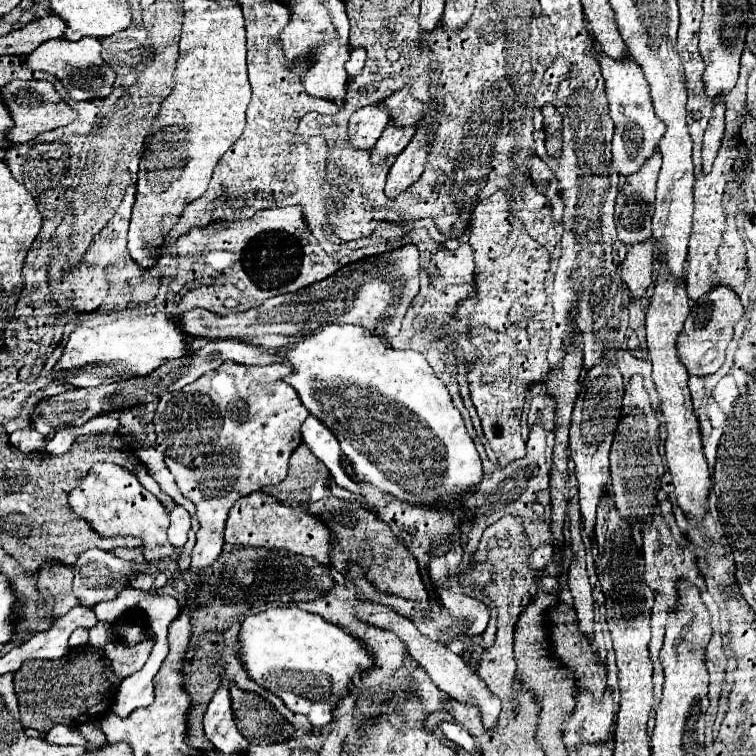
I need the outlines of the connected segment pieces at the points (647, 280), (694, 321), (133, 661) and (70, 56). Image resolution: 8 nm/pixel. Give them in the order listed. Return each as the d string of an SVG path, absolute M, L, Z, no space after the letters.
M642 241L638 245L632 245L622 263L622 279L634 297L646 295L648 287L652 285L652 271L654 271L652 241Z
M714 287L710 293L702 295L694 303L694 307L690 309L690 315L684 323L684 331L680 333L678 343L676 343L678 357L680 357L682 365L686 367L688 375L706 377L706 375L716 373L722 367L724 349L728 347L732 333L734 333L734 325L742 315L744 315L742 303L730 287Z
M110 641L104 647L104 651L108 653L108 659L112 661L112 669L116 669L118 677L128 677L142 669L142 665L146 663L146 657L152 651L152 645L154 645L154 641L144 641L134 647L126 647L122 643Z
M84 37L84 39L76 41L76 43L68 41L68 39L52 39L52 41L46 41L44 45L40 45L34 53L30 53L26 57L26 65L30 69L54 73L62 81L62 85L68 89L70 97L74 97L76 101L106 99L112 93L116 73L102 59L100 51L102 51L100 41L94 39L94 37Z

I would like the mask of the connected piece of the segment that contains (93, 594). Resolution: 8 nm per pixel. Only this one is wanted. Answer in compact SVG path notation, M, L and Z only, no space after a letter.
M102 549L84 551L74 563L74 595L78 597L80 607L94 607L96 603L114 599L118 591L128 585L128 575L132 571L138 571L138 565L132 561L118 559L116 555Z

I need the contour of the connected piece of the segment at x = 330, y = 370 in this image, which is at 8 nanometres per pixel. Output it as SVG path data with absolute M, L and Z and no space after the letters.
M338 323L324 325L324 327L320 327L320 329L312 331L312 333L302 333L296 341L290 341L288 345L284 345L282 351L286 351L286 359L290 361L290 365L294 369L294 373L284 377L284 381L296 389L296 393L302 399L302 405L310 411L310 415L320 419L334 433L334 437L340 443L340 449L342 449L344 457L350 461L350 465L352 465L352 469L354 469L358 479L378 487L384 493L394 495L396 499L412 501L412 503L418 503L418 505L420 503L422 505L440 505L440 501L454 503L458 495L462 495L464 491L468 491L468 489L472 489L472 487L476 487L480 483L480 479L482 479L482 463L480 463L480 455L478 455L478 451L474 447L474 441L472 441L470 433L464 427L460 411L452 405L448 389L436 377L434 369L428 365L424 355L420 355L416 351L396 351L386 341L382 341L382 337L372 335L364 327L358 327L358 325L338 325Z

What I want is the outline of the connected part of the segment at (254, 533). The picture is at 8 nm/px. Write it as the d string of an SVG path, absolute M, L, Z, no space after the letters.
M262 491L250 493L246 497L240 497L240 501L236 501L226 521L224 541L238 545L260 545L266 549L288 549L298 555L314 557L322 565L330 565L328 529L324 527L324 523L318 521L318 517L306 513L304 509L292 509L280 505Z

